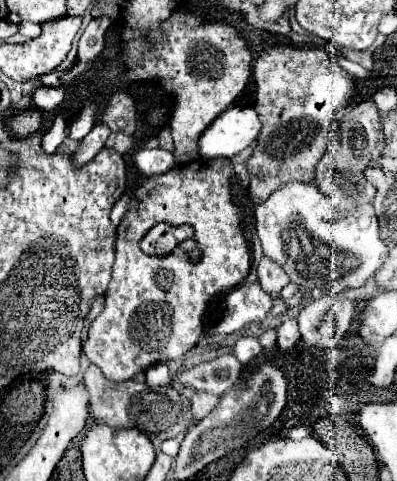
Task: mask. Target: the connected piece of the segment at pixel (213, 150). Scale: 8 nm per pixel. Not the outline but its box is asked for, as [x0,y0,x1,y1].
[198,106,262,158]

